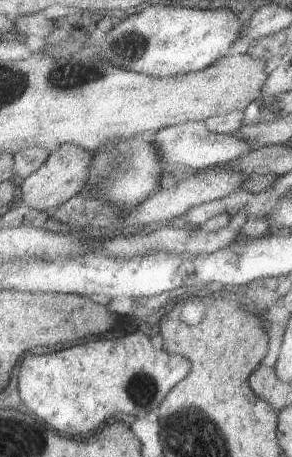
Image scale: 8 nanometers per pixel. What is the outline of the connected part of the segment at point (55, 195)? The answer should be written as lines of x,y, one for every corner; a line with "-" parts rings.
63,144
50,153
49,159
39,171
28,177
19,187
19,202
44,213
51,213
59,204
85,191
90,181
95,151
75,144

